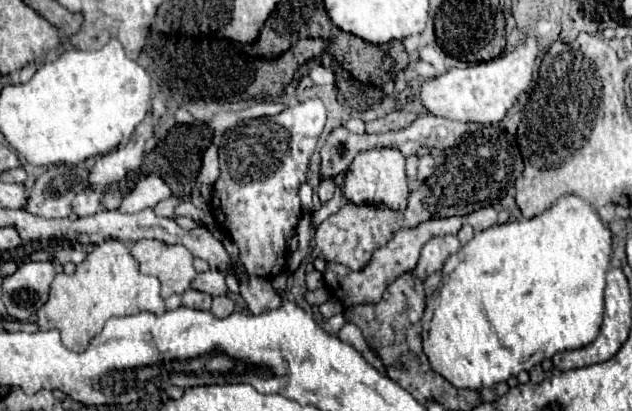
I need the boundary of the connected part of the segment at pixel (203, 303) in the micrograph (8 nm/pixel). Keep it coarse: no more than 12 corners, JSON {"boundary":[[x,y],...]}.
{"boundary":[[199,290],[183,292],[183,306],[209,310],[211,296]]}

